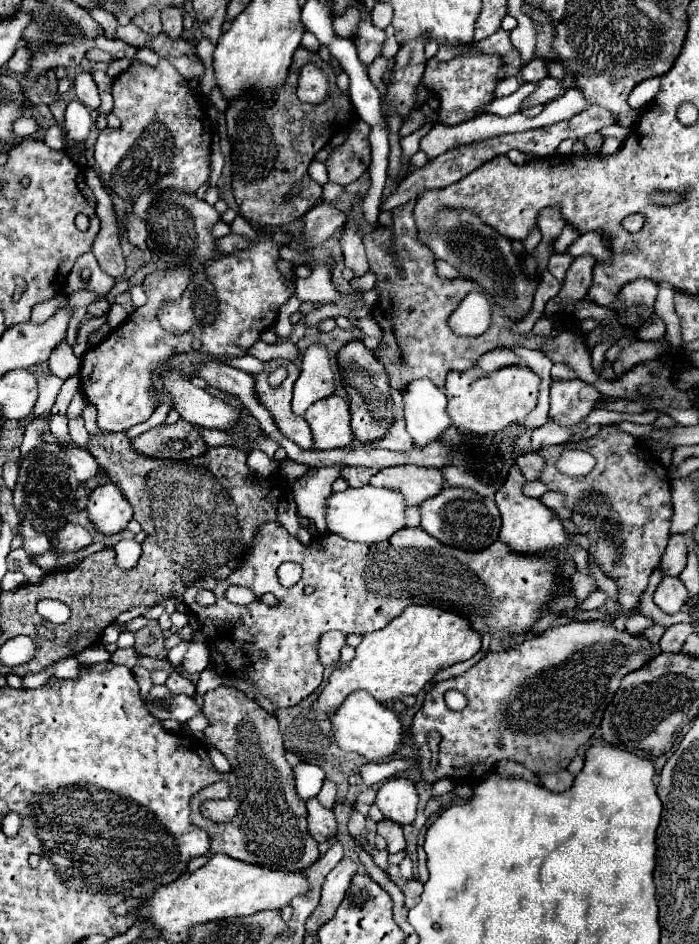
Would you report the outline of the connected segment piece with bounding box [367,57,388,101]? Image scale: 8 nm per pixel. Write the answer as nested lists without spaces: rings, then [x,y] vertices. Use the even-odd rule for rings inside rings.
[[[378,57],[374,63],[370,63],[367,66],[368,76],[373,85],[378,89],[383,101],[385,101],[387,93],[386,89],[382,89],[382,86],[384,86],[383,76],[386,69],[388,69],[388,59],[384,59],[384,57]]]

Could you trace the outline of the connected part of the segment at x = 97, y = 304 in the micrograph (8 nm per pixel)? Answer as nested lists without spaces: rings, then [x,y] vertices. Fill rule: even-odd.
[[[98,299],[88,305],[88,315],[92,315],[92,317],[102,317],[108,311],[110,311],[110,303],[106,299]]]

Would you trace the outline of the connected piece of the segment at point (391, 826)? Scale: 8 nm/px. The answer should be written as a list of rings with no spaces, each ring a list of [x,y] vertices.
[[[382,819],[378,823],[378,835],[382,835],[386,839],[386,851],[388,853],[398,853],[404,849],[404,833],[402,827],[398,823],[390,823],[388,819]]]

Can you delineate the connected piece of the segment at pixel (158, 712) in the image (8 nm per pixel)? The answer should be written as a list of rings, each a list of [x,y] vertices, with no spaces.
[[[152,685],[144,699],[144,707],[150,715],[154,715],[160,721],[176,719],[180,723],[192,719],[196,713],[202,711],[192,697],[174,695],[166,685]]]

